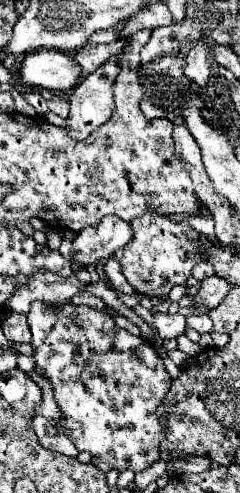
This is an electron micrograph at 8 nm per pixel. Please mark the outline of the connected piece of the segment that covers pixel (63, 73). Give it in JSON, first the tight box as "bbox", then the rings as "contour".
{"bbox":[21,49,81,93],"contour":[[[43,49],[31,53],[21,63],[21,83],[27,89],[49,89],[65,93],[73,89],[81,79],[81,65],[67,53]]]}

